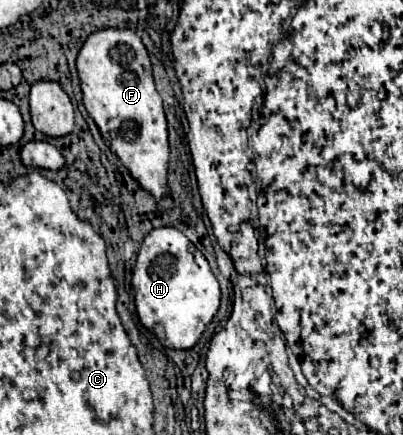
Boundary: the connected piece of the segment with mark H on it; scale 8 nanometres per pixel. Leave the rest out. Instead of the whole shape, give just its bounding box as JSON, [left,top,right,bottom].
[132,227,220,349]

